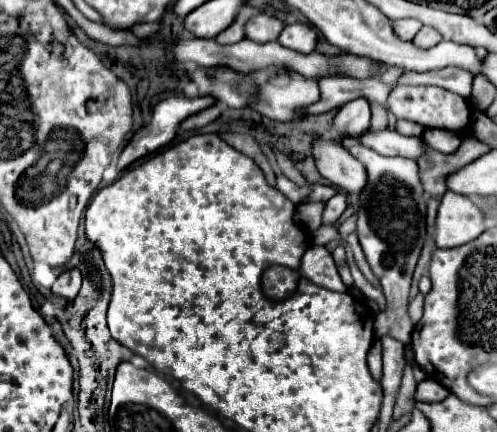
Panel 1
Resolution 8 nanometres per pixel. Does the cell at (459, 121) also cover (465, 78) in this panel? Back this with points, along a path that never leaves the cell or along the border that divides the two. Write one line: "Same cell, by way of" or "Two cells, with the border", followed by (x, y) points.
Two cells, with the border (396, 85), (438, 86), (439, 88), (444, 88), (445, 90), (456, 92), (457, 94), (463, 96), (463, 98), (469, 99)

